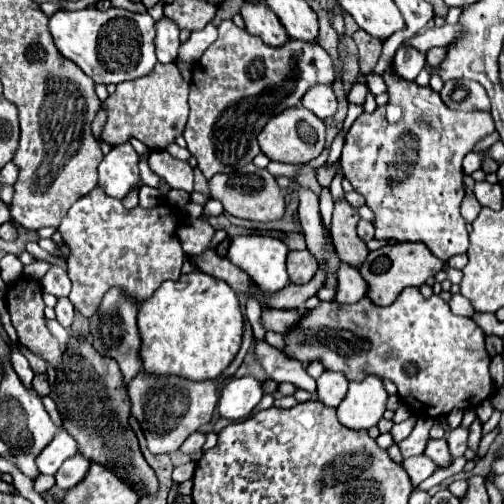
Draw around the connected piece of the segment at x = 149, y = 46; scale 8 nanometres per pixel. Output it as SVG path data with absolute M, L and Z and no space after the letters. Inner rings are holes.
M110 7L106 11L100 9L82 9L82 11L58 11L50 17L50 33L54 37L56 49L70 61L74 61L88 77L94 79L94 83L122 83L132 81L142 75L148 75L156 65L154 55L154 19L148 13L130 13L126 9Z

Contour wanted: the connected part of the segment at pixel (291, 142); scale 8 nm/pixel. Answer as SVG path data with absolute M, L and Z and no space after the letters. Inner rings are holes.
M292 107L292 109L284 109L280 115L272 117L264 125L264 129L258 135L258 143L260 143L260 151L270 161L296 165L296 163L308 163L322 153L324 135L326 135L326 127L324 127L322 119L318 119L312 111L308 111L304 107Z

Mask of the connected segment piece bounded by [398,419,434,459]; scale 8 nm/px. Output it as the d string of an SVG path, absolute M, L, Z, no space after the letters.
M420 419L420 421L416 423L414 431L412 431L404 441L398 443L404 459L408 459L408 457L412 457L412 455L424 453L424 447L428 445L428 439L430 439L430 437L428 437L428 431L430 431L432 423L434 423L434 419Z

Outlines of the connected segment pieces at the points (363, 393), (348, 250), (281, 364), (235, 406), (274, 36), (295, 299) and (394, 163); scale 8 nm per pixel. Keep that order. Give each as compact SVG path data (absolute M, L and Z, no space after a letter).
M368 375L360 383L350 383L344 401L338 405L338 419L348 429L370 429L382 419L386 399L388 393L380 377Z
M346 199L338 201L338 207L334 207L334 213L332 213L330 235L340 259L352 267L360 267L368 255L366 243L360 241L356 235L358 221L360 221L358 209L352 207Z
M256 341L256 361L262 363L262 367L266 369L266 373L270 375L270 379L282 383L294 383L296 387L308 391L312 397L316 397L316 381L306 373L304 365L284 353L280 353L278 349L274 349L272 345L268 345L266 341Z
M240 377L240 379L230 379L228 385L224 385L218 401L218 411L222 417L230 421L246 419L252 409L260 403L264 391L262 383L254 377Z
M246 1L240 15L244 17L246 31L250 35L260 37L266 45L282 47L288 41L288 35L280 19L276 19L274 11L266 3L248 3Z
M316 271L312 281L308 281L306 285L288 285L276 295L266 295L266 293L262 295L266 303L274 309L302 309L306 299L314 297L322 287L324 287L324 271Z
M388 71L384 73L388 85L390 101L384 107L378 107L374 113L362 113L350 127L346 143L342 149L340 165L344 177L352 187L364 195L366 205L374 211L375 235L378 241L398 241L398 243L424 243L432 255L446 261L452 255L466 253L468 249L468 231L466 221L460 215L460 201L464 199L462 185L462 159L464 155L488 133L492 133L494 119L490 113L482 111L452 111L444 107L440 95L430 87L418 87L414 81L404 81L398 75Z

